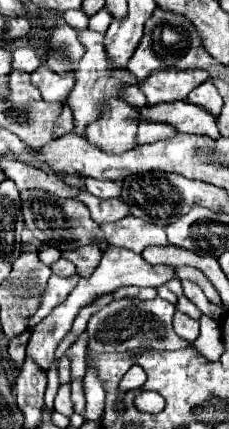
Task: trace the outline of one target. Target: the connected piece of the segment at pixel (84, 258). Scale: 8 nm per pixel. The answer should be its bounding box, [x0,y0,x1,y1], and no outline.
[61,245,101,277]

